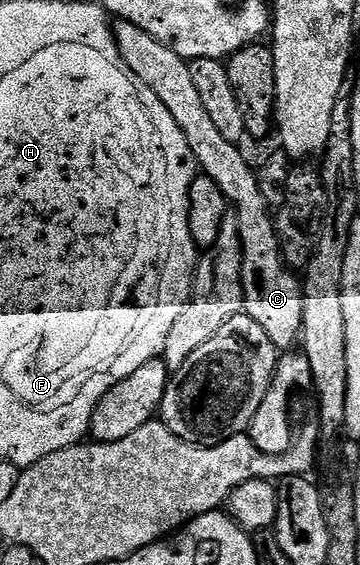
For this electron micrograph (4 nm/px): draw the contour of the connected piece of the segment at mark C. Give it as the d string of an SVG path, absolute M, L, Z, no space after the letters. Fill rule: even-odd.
M120 20L115 32L117 52L123 58L124 63L130 67L140 83L150 88L162 104L169 109L173 119L183 126L184 131L187 132L189 145L195 154L195 163L201 168L202 174L213 177L213 181L217 181L217 185L223 189L223 195L228 204L233 208L233 217L239 226L239 236L243 246L243 264L241 265L243 311L249 317L253 317L253 321L257 321L257 325L261 325L261 329L265 329L265 333L269 333L275 347L280 349L294 348L291 346L294 343L296 346L300 342L303 330L303 284L300 276L283 260L283 250L279 244L279 234L275 228L273 211L267 206L265 197L259 191L258 182L243 183L243 175L239 171L245 170L247 163L243 160L242 153L229 141L225 141L225 137L221 137L221 133L217 133L217 125L213 125L213 121L209 121L209 113L205 113L205 105L201 105L201 97L198 96L197 87L193 82L188 60L183 59L179 54L173 52L171 47L165 46L163 42L157 41L151 34L145 33L143 29L131 22Z

